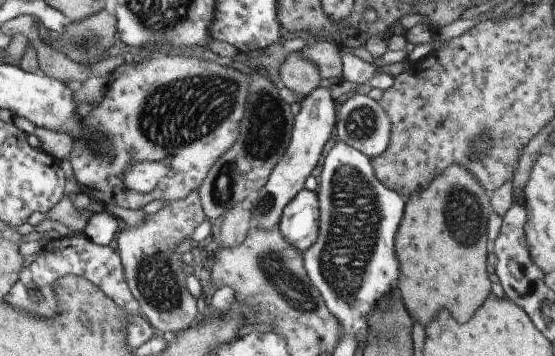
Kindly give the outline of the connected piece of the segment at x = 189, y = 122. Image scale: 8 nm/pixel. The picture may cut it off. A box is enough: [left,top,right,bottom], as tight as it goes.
[69,52,250,208]

